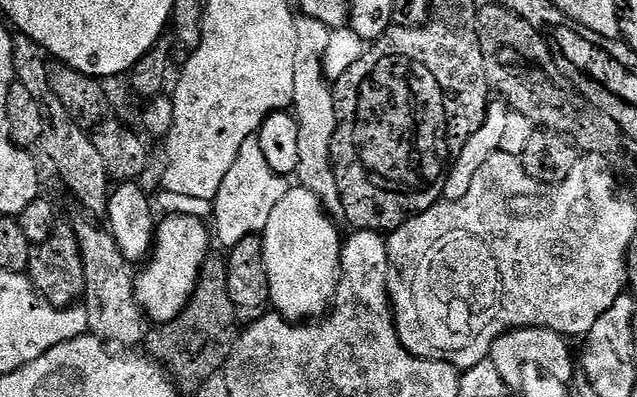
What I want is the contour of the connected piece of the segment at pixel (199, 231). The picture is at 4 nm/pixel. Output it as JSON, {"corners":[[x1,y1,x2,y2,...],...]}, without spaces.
{"corners":[[168,215,157,224,156,236,144,270,136,273,136,298,153,322,173,321,187,307,196,290,200,269,210,255,213,234,199,217]]}

